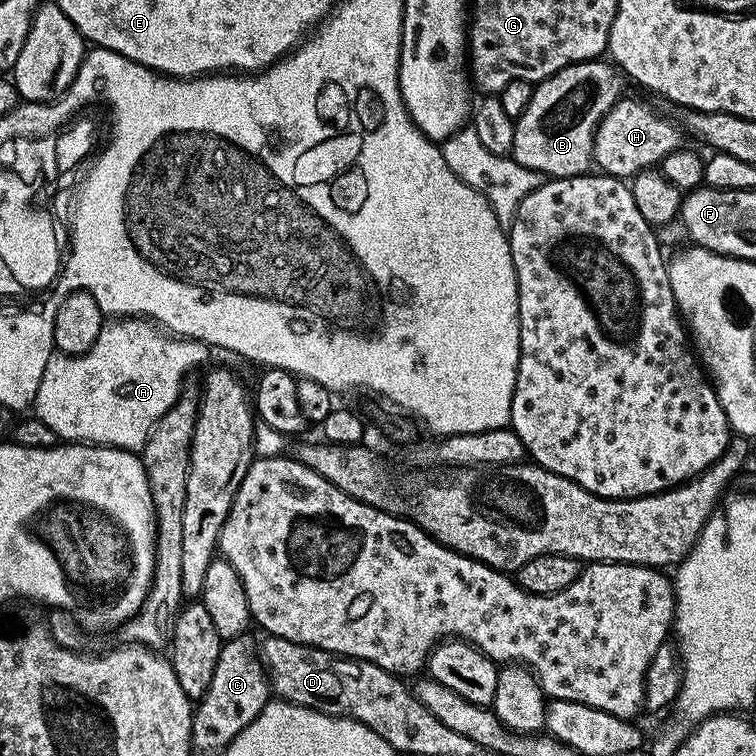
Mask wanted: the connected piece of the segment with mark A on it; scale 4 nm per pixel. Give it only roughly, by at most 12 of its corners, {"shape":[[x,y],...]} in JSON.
{"shape":[[59,301],[34,416],[61,441],[143,449],[201,340]]}

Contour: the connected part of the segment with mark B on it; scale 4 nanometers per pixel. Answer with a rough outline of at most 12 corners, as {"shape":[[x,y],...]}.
{"shape":[[597,58],[539,81],[511,159],[544,178],[585,175],[622,98]]}

